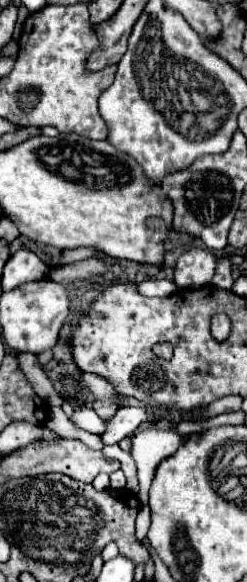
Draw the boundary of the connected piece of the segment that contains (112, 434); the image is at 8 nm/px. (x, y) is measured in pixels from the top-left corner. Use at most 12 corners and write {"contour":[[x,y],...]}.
{"contour":[[143,406],[119,408],[101,436],[117,444],[143,422],[157,418]]}

